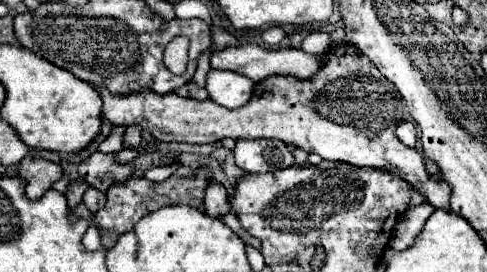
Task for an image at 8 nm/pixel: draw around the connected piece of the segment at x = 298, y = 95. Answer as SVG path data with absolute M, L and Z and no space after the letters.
M351 43L329 47L323 65L311 79L293 75L267 77L255 85L249 103L239 109L227 109L211 99L195 101L191 97L179 97L177 93L159 95L149 89L125 95L115 95L105 85L95 85L95 89L103 99L103 117L113 127L135 125L139 131L149 131L157 141L177 143L215 143L223 137L279 139L307 153L317 153L327 161L387 169L419 189L433 207L449 209L447 187L433 181L425 171L423 157L415 149L405 147L395 135L397 125L403 121L403 99L399 99L399 91L395 91Z

